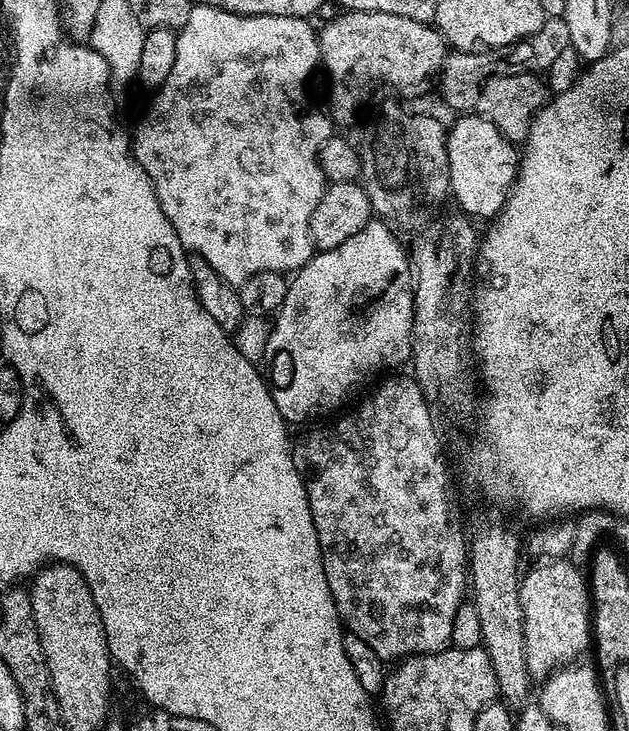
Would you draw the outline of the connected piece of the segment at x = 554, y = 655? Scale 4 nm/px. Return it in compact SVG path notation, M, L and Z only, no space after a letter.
M567 559L540 562L537 568L527 569L520 585L520 598L524 607L525 660L531 679L543 682L560 668L579 661L594 636L594 616L590 611L590 584L577 565Z

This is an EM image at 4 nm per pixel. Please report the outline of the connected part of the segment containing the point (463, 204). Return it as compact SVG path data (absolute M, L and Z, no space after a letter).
M460 114L452 124L452 129L448 132L448 186L451 195L456 196L460 203L460 208L469 217L488 216L495 217L496 213L508 203L508 194L512 190L512 185L516 182L516 169L518 167L518 148L513 141L508 140L502 133L500 127L488 119L487 115L480 114Z

